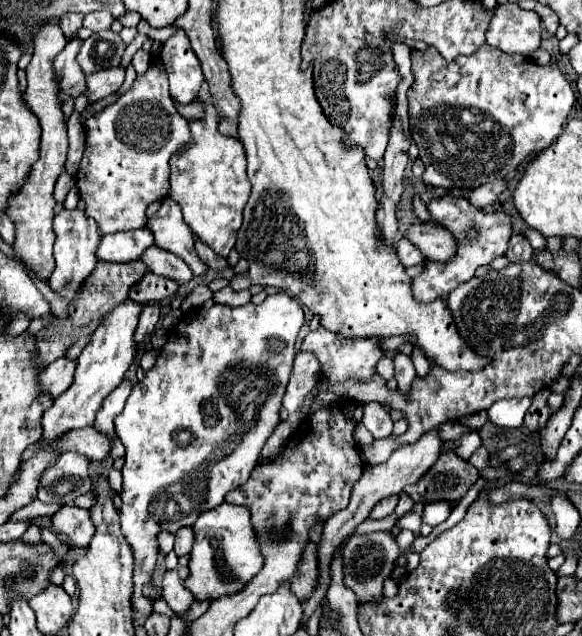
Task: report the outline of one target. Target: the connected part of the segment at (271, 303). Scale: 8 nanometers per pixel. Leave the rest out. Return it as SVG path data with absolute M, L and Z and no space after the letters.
M276 293L270 295L264 303L254 305L242 305L242 307L228 307L222 303L214 303L212 299L188 313L182 315L182 319L170 329L168 339L164 343L164 347L160 349L160 355L156 359L156 365L144 375L144 379L140 383L134 385L124 411L114 419L116 425L116 435L122 441L122 445L126 447L126 463L122 467L122 475L124 475L124 483L122 483L122 509L120 509L120 523L122 523L122 533L128 539L128 543L134 549L134 595L132 595L132 617L136 619L146 619L152 613L152 599L144 599L144 587L152 583L152 575L154 575L154 567L156 567L156 535L160 531L172 531L176 533L180 527L186 525L194 525L196 519L204 513L210 511L214 507L218 507L220 503L224 503L224 497L228 491L232 491L232 487L240 487L240 483L246 483L252 469L256 467L258 459L260 459L260 451L266 443L266 439L270 437L270 433L274 431L274 427L278 425L278 413L282 407L282 395L286 391L286 383L292 371L292 361L294 361L294 343L298 337L298 331L304 323L304 311L298 305L296 299L284 295L284 293Z

